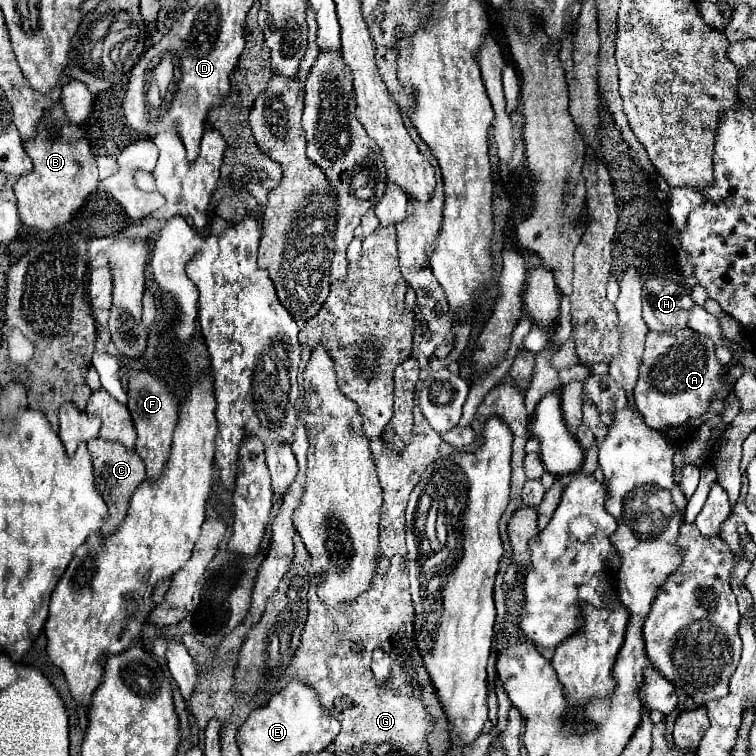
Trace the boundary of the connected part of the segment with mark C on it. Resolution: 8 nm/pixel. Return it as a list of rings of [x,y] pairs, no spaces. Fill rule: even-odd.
[[[92,438],[92,442],[88,442],[88,450],[92,454],[92,462],[96,470],[96,486],[102,492],[102,498],[108,506],[108,518],[104,520],[102,534],[110,536],[116,530],[116,526],[124,520],[134,488],[146,478],[144,462],[134,450],[128,450],[126,446],[120,446],[120,442],[108,442],[104,438]]]

